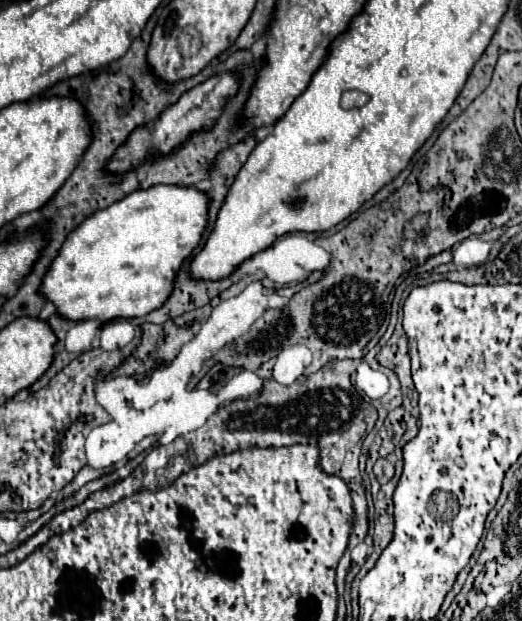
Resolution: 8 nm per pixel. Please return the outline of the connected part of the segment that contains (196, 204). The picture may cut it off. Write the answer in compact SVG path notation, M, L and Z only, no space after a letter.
M153 186L149 190L135 190L121 202L97 210L69 232L57 258L51 262L51 268L41 280L39 294L55 304L59 316L73 322L109 322L115 318L145 316L157 310L171 294L179 266L201 240L207 226L207 202L209 198L205 192L193 188Z

